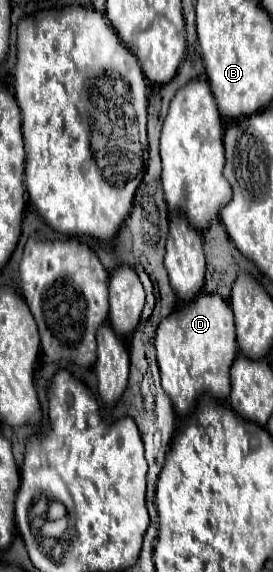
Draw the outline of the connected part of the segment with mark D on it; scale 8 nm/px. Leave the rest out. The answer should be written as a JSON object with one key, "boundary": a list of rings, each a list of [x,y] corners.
{"boundary":[[[202,292],[194,302],[178,306],[156,334],[156,358],[162,376],[162,388],[172,398],[176,414],[184,416],[192,410],[196,398],[202,394],[212,394],[224,400],[230,394],[230,366],[236,358],[236,334],[234,334],[234,314],[230,314],[230,304],[220,298],[220,294]]]}

